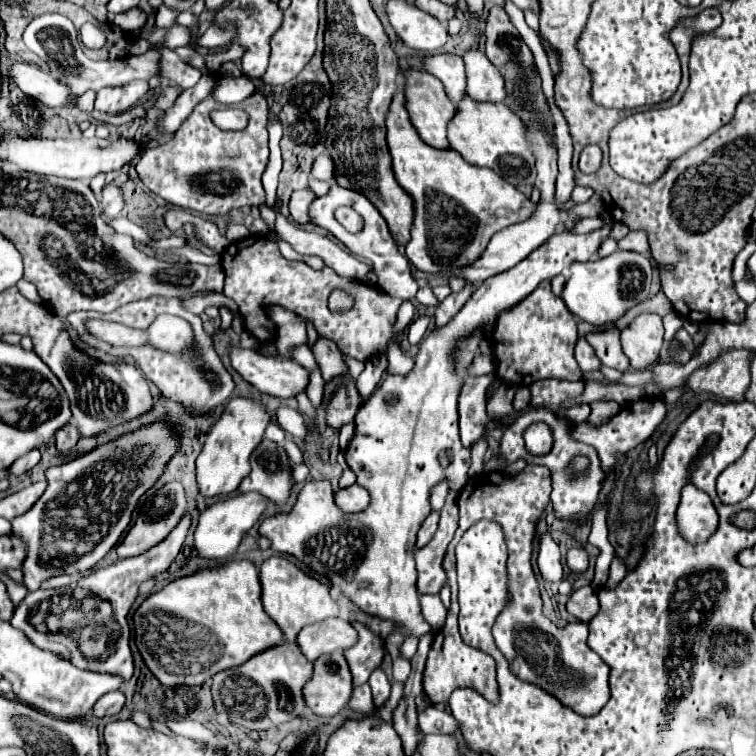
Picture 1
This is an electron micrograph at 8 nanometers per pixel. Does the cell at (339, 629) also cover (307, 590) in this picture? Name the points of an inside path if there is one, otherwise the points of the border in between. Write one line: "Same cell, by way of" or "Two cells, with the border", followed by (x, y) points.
Two cells, with the border (296, 642), (297, 637), (305, 627), (330, 618), (340, 617)

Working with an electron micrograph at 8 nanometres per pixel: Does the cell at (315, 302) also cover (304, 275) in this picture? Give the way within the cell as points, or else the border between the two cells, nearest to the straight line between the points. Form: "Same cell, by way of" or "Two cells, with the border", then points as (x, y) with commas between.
Same cell, by way of (320, 285)

